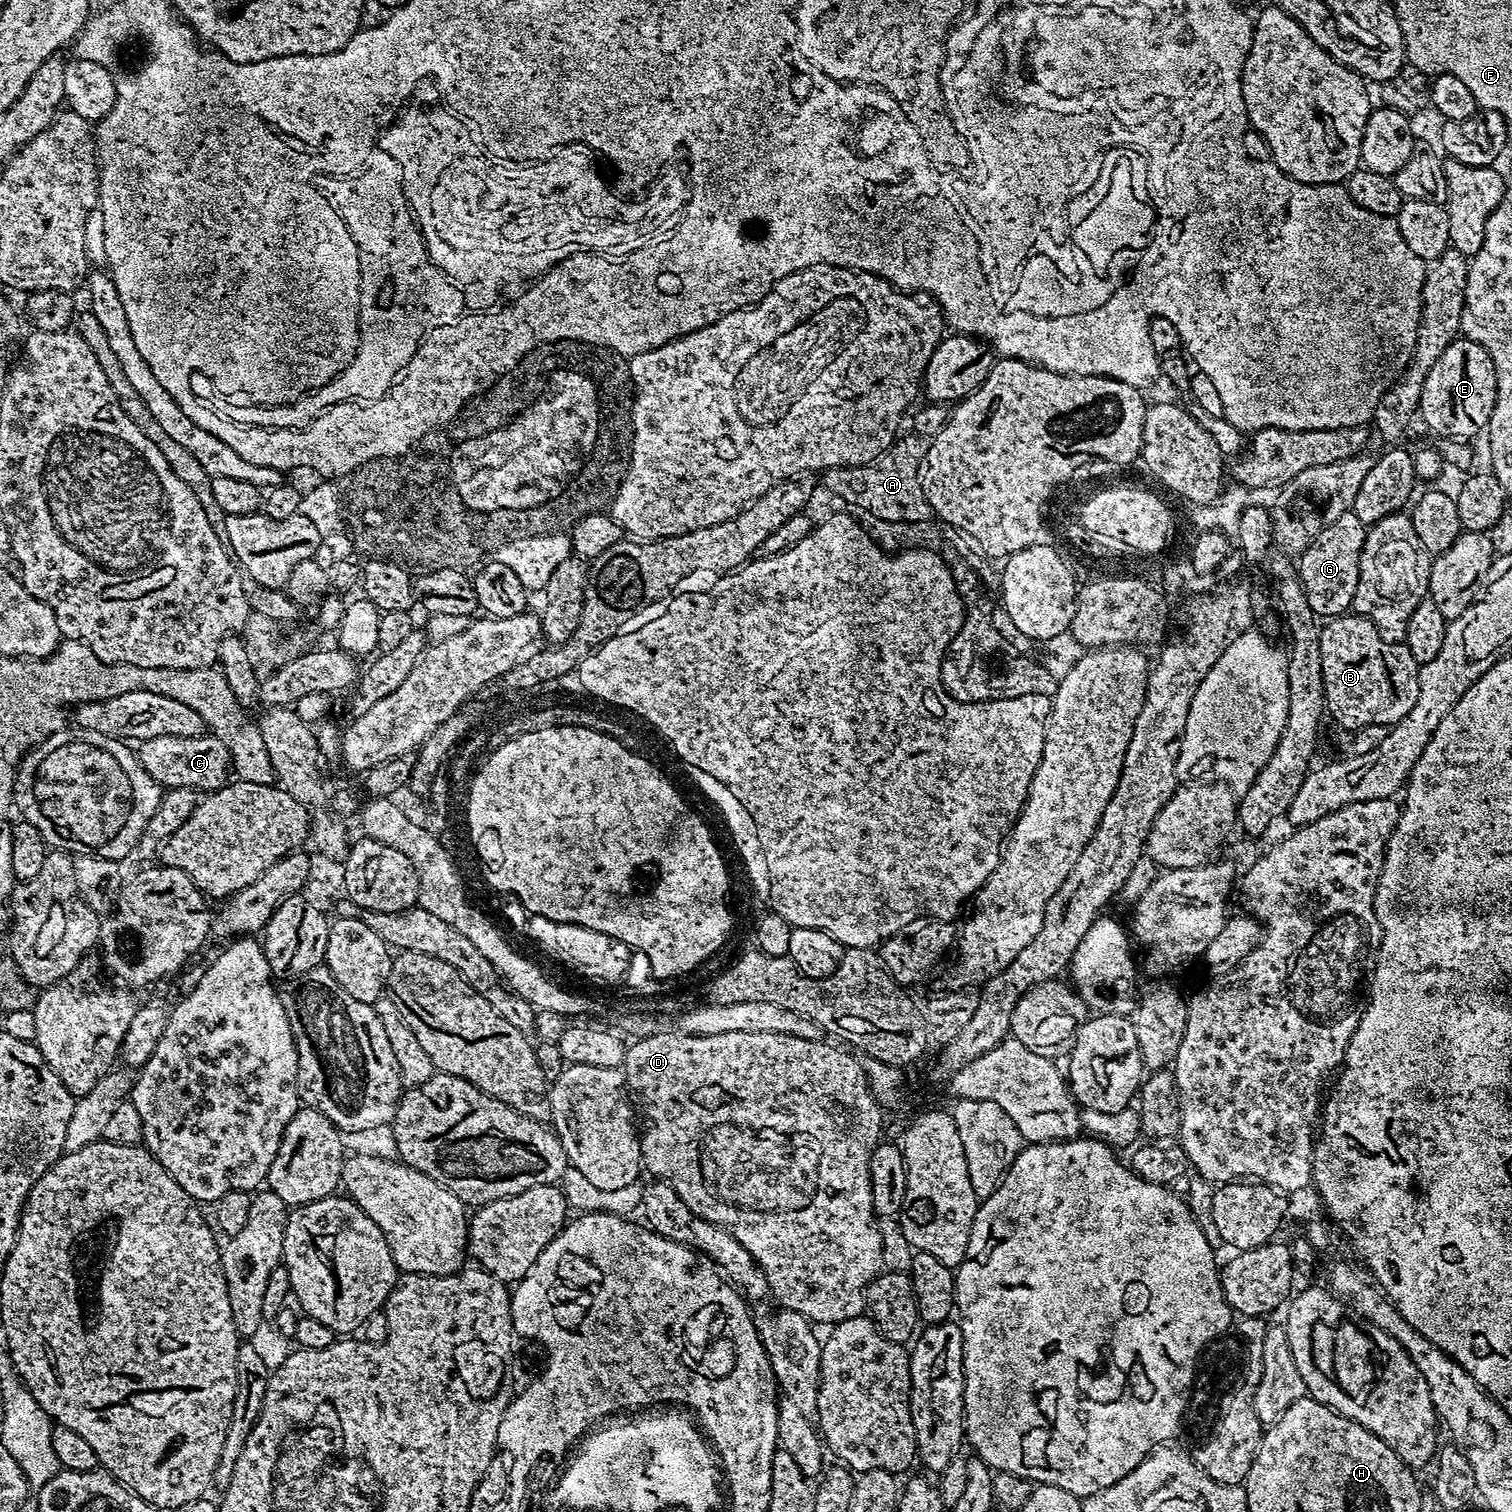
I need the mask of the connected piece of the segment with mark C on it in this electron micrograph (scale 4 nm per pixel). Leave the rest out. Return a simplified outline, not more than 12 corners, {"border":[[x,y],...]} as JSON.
{"border":[[218,736],[154,738],[140,765],[165,789],[217,792],[232,751]]}

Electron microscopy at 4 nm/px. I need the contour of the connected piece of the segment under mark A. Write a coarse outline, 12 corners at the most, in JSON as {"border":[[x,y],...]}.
{"border":[[901,435],[869,464],[828,468],[837,501],[889,522],[934,513],[929,441]]}

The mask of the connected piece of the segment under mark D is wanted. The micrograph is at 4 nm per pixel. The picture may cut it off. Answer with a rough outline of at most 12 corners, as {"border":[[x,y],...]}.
{"border":[[847,1047],[624,1049],[649,1177],[779,1307],[865,1315],[881,1105]]}

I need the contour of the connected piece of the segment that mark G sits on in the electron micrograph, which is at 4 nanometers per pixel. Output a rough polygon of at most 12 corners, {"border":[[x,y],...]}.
{"border":[[1351,511],[1298,557],[1320,618],[1345,615],[1358,590],[1366,525]]}

